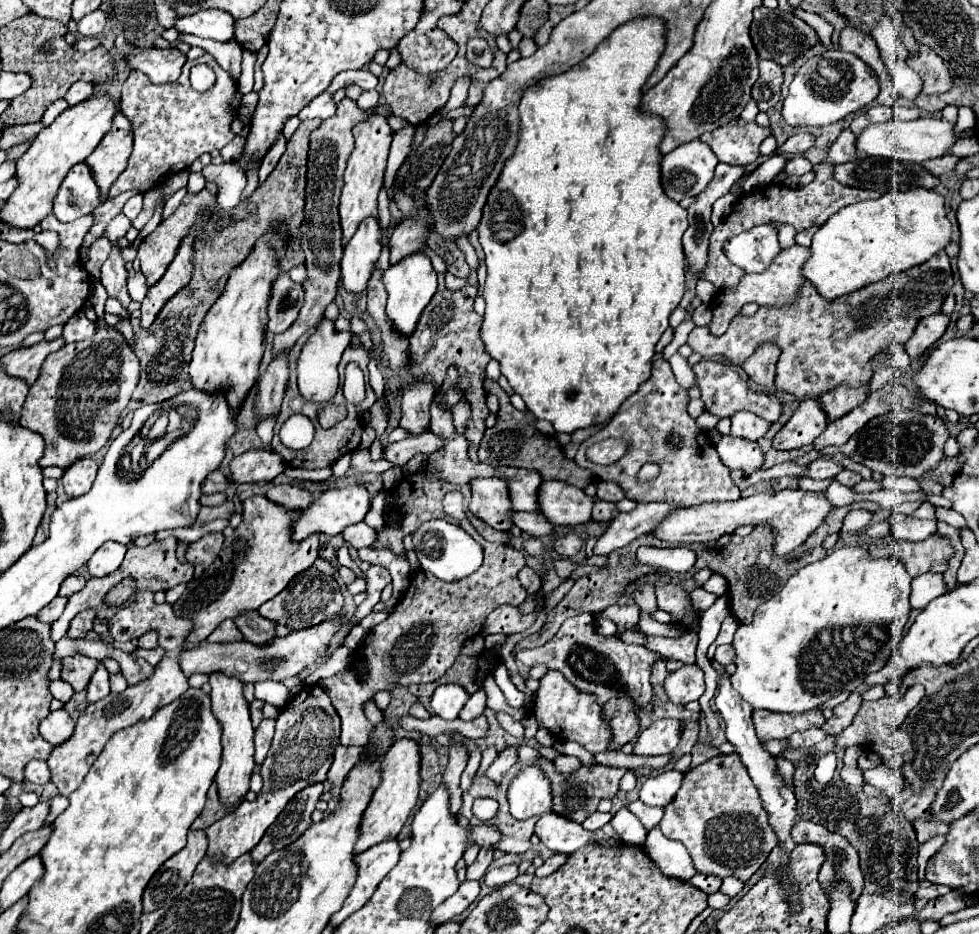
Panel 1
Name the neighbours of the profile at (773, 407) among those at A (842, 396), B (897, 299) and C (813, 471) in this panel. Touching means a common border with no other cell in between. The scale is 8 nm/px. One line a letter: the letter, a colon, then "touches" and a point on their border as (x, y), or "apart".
A: apart
B: touches (720, 359)
C: apart

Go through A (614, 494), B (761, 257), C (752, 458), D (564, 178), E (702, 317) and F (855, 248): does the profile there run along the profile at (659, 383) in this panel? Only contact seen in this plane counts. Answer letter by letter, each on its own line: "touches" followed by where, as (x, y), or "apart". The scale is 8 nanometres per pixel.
A: touches (617, 481)
B: apart
C: touches (721, 459)
D: touches (634, 391)
E: apart
F: apart

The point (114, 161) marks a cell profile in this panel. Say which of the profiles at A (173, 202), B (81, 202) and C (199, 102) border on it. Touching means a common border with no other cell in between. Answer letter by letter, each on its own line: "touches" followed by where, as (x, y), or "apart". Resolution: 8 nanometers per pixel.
A: apart
B: touches (95, 179)
C: touches (129, 154)

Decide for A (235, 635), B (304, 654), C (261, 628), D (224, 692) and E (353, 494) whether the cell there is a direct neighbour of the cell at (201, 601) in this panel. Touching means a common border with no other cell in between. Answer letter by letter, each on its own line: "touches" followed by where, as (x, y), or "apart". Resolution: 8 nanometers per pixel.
A: touches (218, 625)
B: touches (197, 644)
C: touches (244, 611)
D: apart
E: touches (294, 525)

